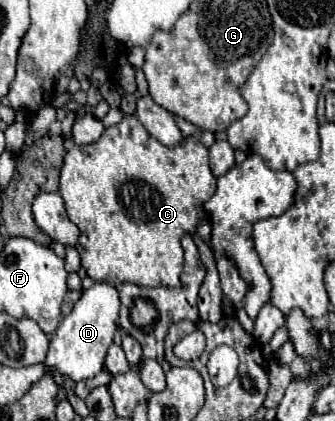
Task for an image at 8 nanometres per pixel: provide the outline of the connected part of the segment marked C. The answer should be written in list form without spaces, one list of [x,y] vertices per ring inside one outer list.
[[[123,116],[117,126],[105,128],[101,140],[95,144],[75,144],[69,148],[61,168],[59,194],[65,200],[65,210],[71,222],[81,230],[75,248],[81,254],[81,266],[87,270],[87,276],[95,282],[109,282],[111,286],[131,282],[145,288],[179,288],[179,276],[185,262],[181,236],[195,234],[199,220],[207,218],[203,204],[213,196],[217,188],[215,182],[217,180],[211,176],[209,168],[207,148],[199,140],[189,136],[181,146],[167,148],[157,142],[135,116]]]

